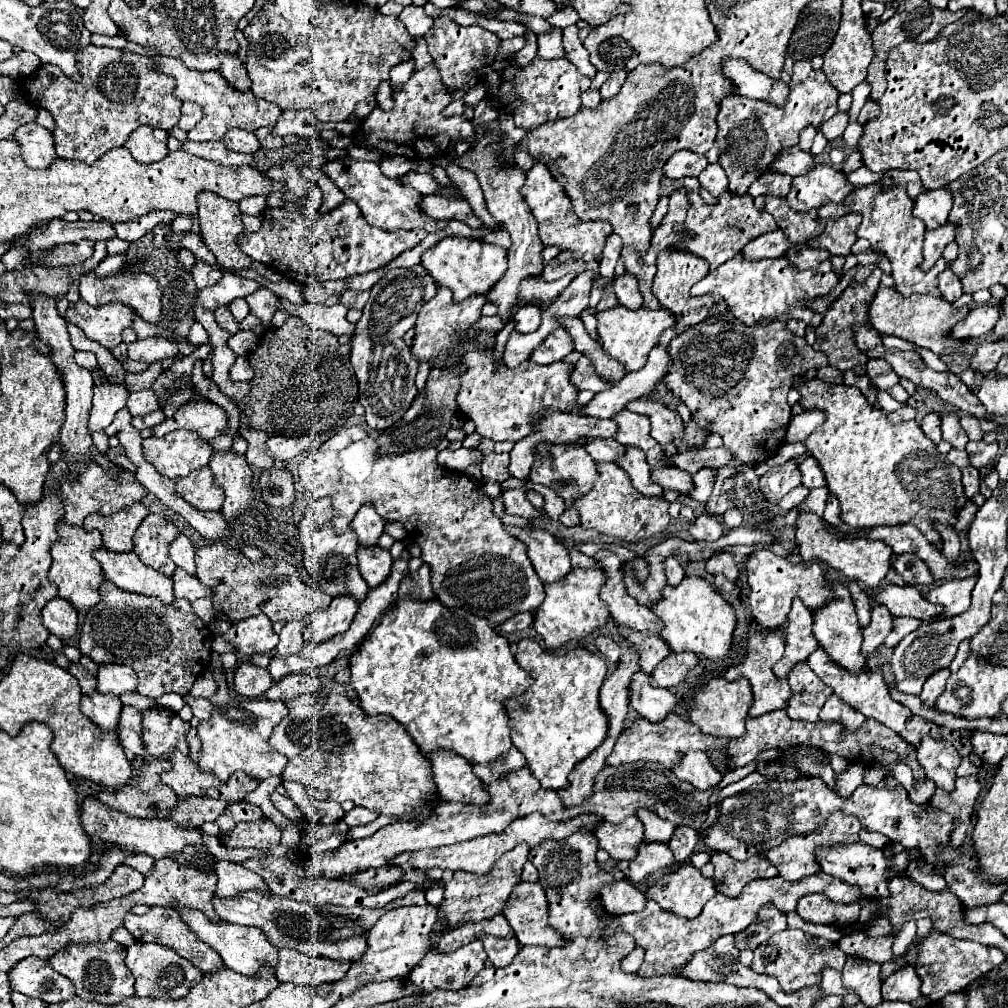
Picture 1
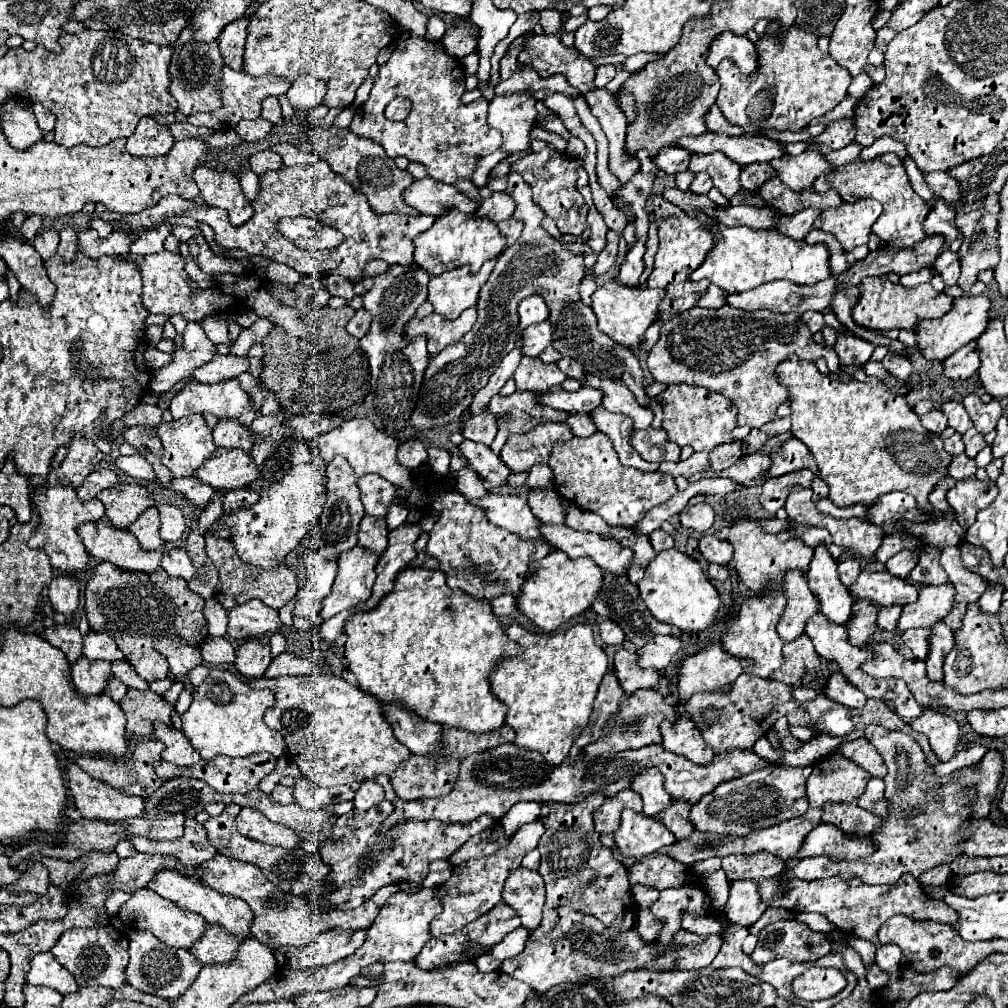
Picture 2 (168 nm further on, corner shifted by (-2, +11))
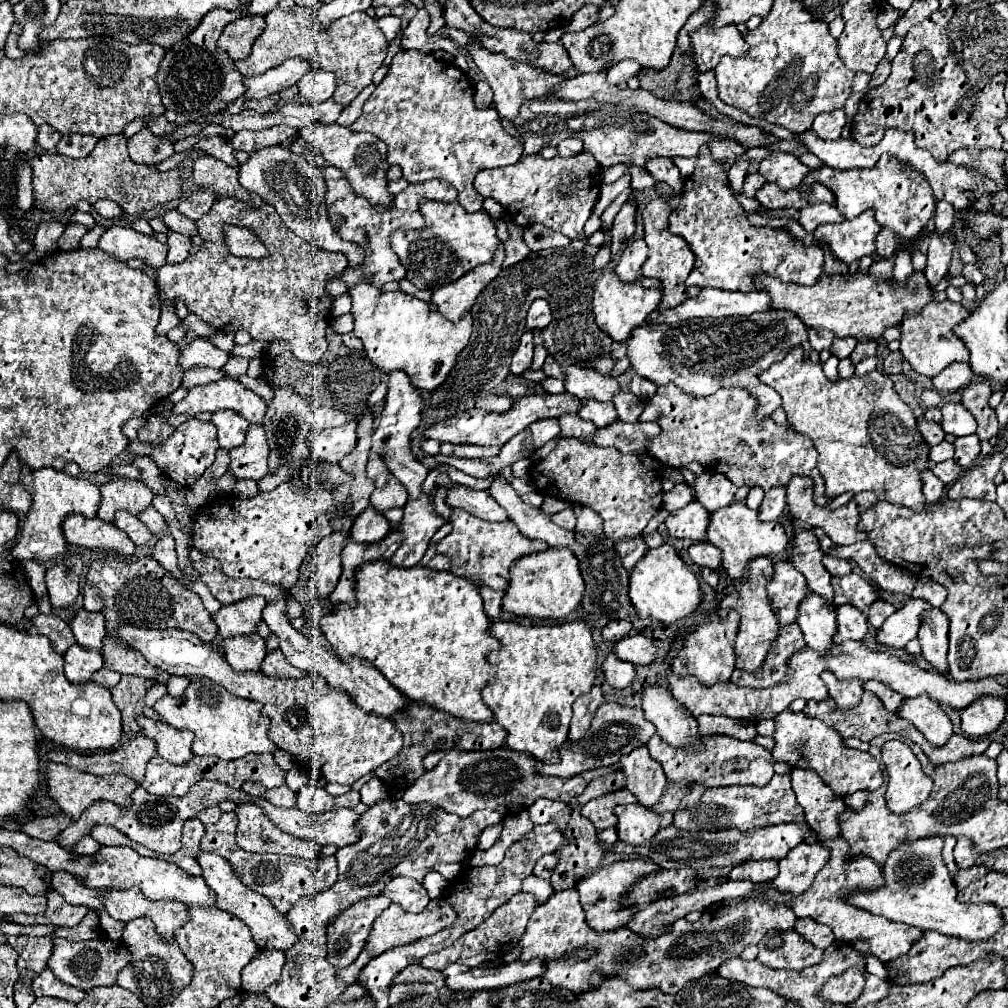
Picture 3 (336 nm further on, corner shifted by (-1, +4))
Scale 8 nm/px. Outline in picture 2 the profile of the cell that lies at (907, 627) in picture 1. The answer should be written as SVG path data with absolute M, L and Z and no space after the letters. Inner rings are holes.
M900 605L880 607L880 609L878 609L878 621L876 621L878 627L880 627L880 629L886 629L886 631L894 631L896 625L898 625L900 613L902 613L902 607L900 607Z

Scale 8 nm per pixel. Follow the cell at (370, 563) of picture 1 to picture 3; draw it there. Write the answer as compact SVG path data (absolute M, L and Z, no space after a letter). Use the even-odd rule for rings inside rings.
M371 506L363 510L363 514L357 516L353 528L351 528L351 538L359 544L371 544L383 540L391 530L391 524L385 520L385 516L375 516L371 512Z

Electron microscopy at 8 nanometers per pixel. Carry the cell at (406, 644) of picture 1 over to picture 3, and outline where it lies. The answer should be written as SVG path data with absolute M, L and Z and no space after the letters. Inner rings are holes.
M367 562L355 574L355 592L357 606L355 608L331 608L321 618L329 620L333 616L333 624L323 622L323 634L335 648L337 656L345 662L353 658L363 658L373 664L383 676L409 700L427 704L435 710L443 710L463 722L483 722L489 724L495 720L493 712L483 704L481 690L489 684L489 662L487 654L501 648L499 640L491 636L489 626L491 620L483 612L483 600L479 588L471 584L471 580L463 580L453 576L451 572L435 572L423 566L413 568L393 568L383 562L383 574L379 562Z

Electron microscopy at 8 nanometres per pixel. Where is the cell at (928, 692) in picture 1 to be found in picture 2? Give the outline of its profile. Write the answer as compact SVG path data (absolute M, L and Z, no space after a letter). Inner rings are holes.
M936 621L936 625L932 625L932 633L928 637L928 645L930 645L928 661L926 661L928 679L942 681L942 677L944 677L944 657L954 647L952 629L944 621Z

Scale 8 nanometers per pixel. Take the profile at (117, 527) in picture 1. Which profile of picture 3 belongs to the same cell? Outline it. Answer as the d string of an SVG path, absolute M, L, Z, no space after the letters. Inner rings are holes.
M113 480L101 486L101 508L97 516L105 522L113 522L115 512L119 510L139 516L151 506L151 498L151 488L139 480Z

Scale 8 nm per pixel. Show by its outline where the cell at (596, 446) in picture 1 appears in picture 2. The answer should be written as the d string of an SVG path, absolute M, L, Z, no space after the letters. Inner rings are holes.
M572 413L572 415L568 415L566 423L570 425L572 433L578 437L590 437L596 433L596 425L588 417L588 413Z

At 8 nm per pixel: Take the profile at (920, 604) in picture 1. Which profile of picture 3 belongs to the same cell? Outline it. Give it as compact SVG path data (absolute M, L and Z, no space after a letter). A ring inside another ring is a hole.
M847 574L843 578L833 578L835 588L835 606L853 604L857 610L867 610L873 602L877 602L879 590L875 590L865 578L859 574Z

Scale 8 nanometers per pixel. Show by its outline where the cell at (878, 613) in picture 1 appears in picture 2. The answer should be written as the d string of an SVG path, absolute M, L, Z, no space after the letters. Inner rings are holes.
M856 599L852 605L852 621L848 621L846 625L848 641L852 641L852 645L856 647L864 645L876 629L876 617L878 617L876 605L872 605L870 601Z

